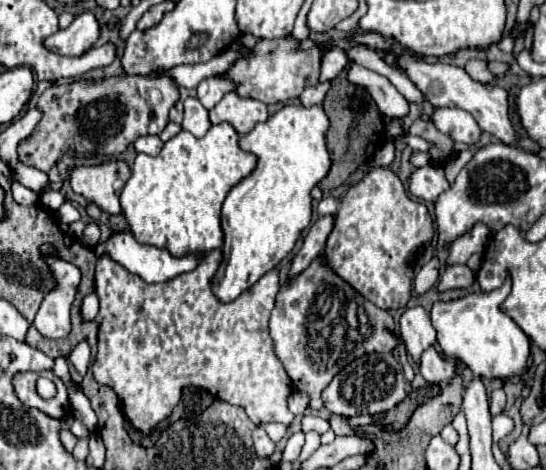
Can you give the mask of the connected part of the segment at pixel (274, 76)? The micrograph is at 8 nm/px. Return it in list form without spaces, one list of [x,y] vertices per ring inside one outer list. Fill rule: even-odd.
[[[291,35],[279,37],[279,39],[261,39],[251,49],[251,57],[239,57],[229,71],[225,71],[221,77],[227,77],[235,83],[235,93],[239,97],[257,99],[267,105],[275,103],[287,103],[289,99],[295,99],[303,93],[305,87],[311,87],[319,83],[319,67],[321,67],[321,53],[319,47],[313,49],[299,49],[297,39]]]

